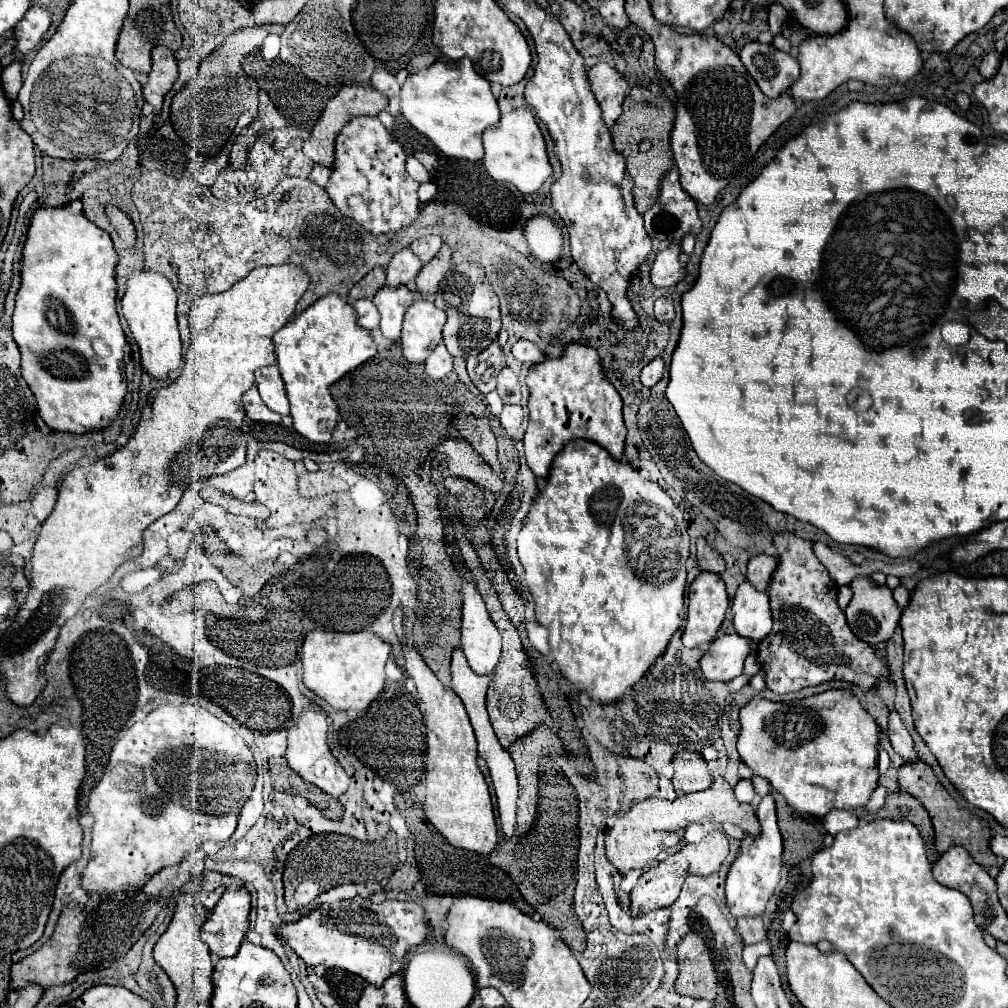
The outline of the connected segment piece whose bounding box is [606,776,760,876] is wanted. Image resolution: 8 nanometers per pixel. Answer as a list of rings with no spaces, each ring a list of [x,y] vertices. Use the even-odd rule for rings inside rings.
[[[716,776],[712,786],[704,792],[686,794],[676,800],[648,798],[634,804],[622,818],[616,820],[612,830],[606,834],[606,858],[622,876],[626,876],[626,872],[630,870],[648,868],[668,850],[672,850],[684,838],[688,824],[694,822],[732,822],[750,836],[760,834],[760,822],[756,820],[752,806],[738,802],[732,786],[722,776]]]

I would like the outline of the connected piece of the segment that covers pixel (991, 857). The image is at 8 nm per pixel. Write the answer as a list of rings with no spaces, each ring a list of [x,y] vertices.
[[[916,762],[916,764],[904,764],[898,772],[898,784],[900,784],[900,790],[912,794],[914,798],[918,798],[924,808],[928,810],[930,818],[932,818],[932,824],[934,824],[934,832],[936,832],[936,850],[942,854],[946,852],[946,848],[950,848],[952,844],[960,844],[964,848],[968,848],[968,852],[972,854],[972,858],[988,868],[988,866],[998,866],[1002,868],[1004,866],[1004,858],[1002,856],[996,856],[992,850],[990,850],[990,840],[992,840],[992,832],[990,832],[990,826],[986,820],[974,816],[972,812],[964,812],[964,808],[946,792],[946,788],[938,782],[938,778],[934,776],[932,768],[924,762]]]

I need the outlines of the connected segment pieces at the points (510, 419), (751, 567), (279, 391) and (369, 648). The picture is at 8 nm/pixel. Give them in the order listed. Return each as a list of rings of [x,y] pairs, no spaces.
[[[506,404],[502,414],[498,416],[500,418],[500,424],[504,430],[516,430],[522,426],[522,420],[524,420],[524,414],[522,414],[522,406],[512,406],[512,404]]]
[[[760,554],[760,556],[754,556],[750,558],[748,562],[748,572],[746,572],[746,580],[752,582],[752,586],[760,592],[764,592],[770,584],[770,578],[774,574],[778,566],[778,558],[774,556],[766,556],[766,554]]]
[[[264,366],[260,370],[256,370],[256,388],[260,390],[264,404],[282,414],[288,416],[290,414],[290,404],[288,404],[288,396],[284,390],[284,382],[280,378],[278,366]]]
[[[310,630],[302,646],[304,684],[336,710],[366,710],[384,690],[384,664],[392,646],[374,632],[328,632]]]

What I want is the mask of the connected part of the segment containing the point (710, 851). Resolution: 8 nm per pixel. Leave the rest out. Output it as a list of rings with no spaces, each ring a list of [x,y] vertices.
[[[712,832],[704,840],[700,840],[698,844],[686,844],[674,856],[668,856],[658,866],[646,870],[640,876],[640,880],[634,886],[634,890],[630,892],[630,914],[632,914],[632,918],[636,918],[640,914],[646,914],[650,910],[658,910],[658,908],[670,906],[678,898],[680,888],[682,888],[684,880],[690,874],[712,874],[712,872],[718,872],[722,862],[726,860],[726,856],[728,856],[728,838],[724,836],[724,832]]]

